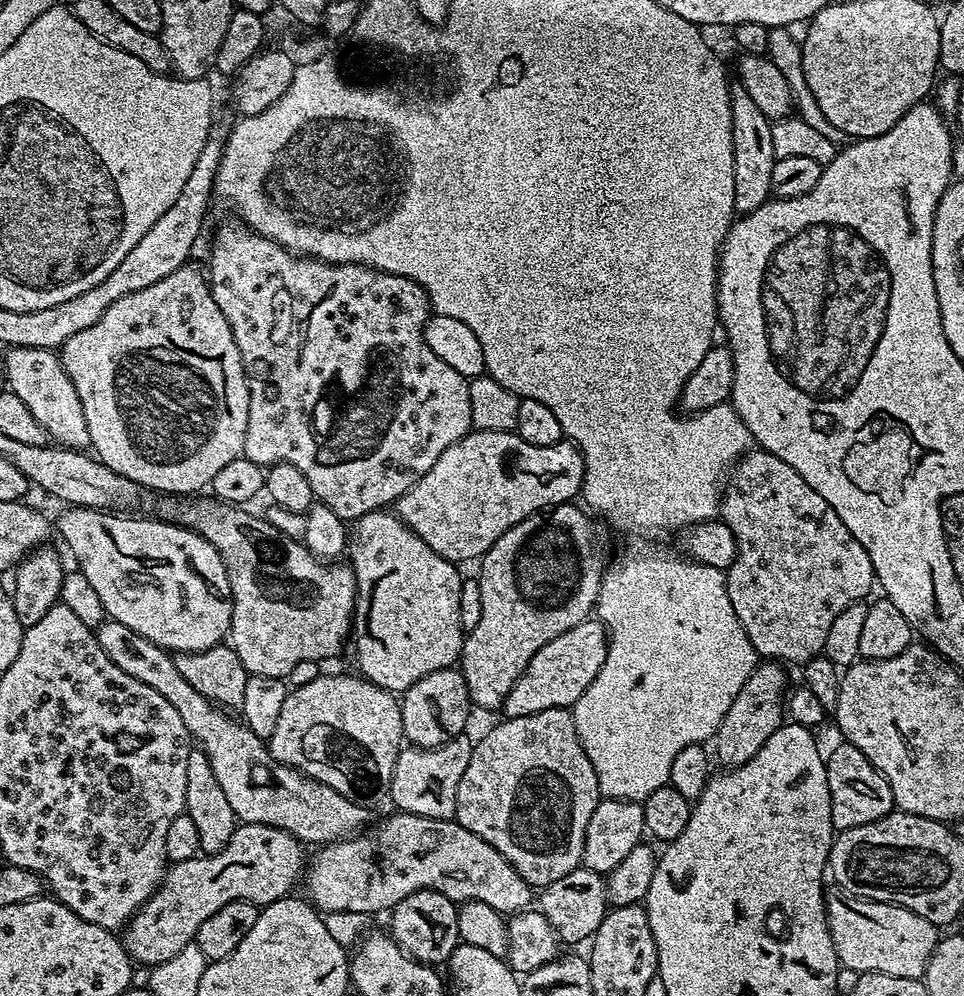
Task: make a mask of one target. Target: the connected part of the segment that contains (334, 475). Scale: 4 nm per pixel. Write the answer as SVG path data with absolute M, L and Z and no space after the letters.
M231 219L217 230L212 240L212 257L206 267L206 279L212 289L214 302L218 302L218 310L222 310L222 318L230 322L248 383L250 410L243 455L261 466L289 464L302 470L302 474L306 474L306 482L310 482L313 497L319 503L330 506L330 510L334 510L334 514L345 522L354 522L368 512L379 512L395 505L396 499L406 494L406 490L410 490L410 486L414 486L414 482L418 482L418 478L422 478L422 474L426 474L426 470L430 470L430 466L442 458L442 450L454 446L454 442L461 440L474 428L469 381L458 374L458 370L446 366L446 362L442 362L442 358L438 358L438 354L426 346L424 327L430 315L428 291L418 286L416 280L380 272L364 264L328 264L324 260L289 252L269 236L253 232L243 220Z

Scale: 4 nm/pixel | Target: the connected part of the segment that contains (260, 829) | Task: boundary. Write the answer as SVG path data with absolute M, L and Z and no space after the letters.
M240 824L230 838L230 842L226 842L226 846L221 852L210 852L190 858L186 862L178 862L172 864L165 871L164 879L160 881L156 887L156 893L151 896L136 913L133 914L131 920L128 921L122 932L122 943L124 949L132 957L137 965L148 964L147 966L155 966L166 962L166 958L174 958L174 954L178 954L178 950L182 950L182 946L193 943L198 934L198 926L202 926L202 922L206 922L206 918L210 918L210 914L214 914L217 910L222 910L222 906L226 906L226 902L231 900L248 900L257 906L273 904L276 900L281 900L283 896L289 895L293 891L292 887L296 884L296 879L301 879L302 873L306 868L306 856L304 860L305 845L297 840L295 836L290 835L286 830L278 830L274 826L262 826L261 824Z

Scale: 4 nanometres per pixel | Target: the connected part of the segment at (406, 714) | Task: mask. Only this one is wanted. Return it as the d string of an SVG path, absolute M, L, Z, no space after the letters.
M459 667L434 670L426 678L418 678L414 686L402 693L400 713L404 740L418 748L437 748L461 735L468 724L468 715L474 712L470 690L466 690L466 678Z

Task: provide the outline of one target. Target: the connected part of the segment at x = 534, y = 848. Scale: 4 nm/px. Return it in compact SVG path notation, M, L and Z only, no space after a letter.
M551 708L529 716L509 716L501 721L472 745L470 766L466 766L462 782L458 782L454 819L470 830L470 834L478 834L482 842L490 842L533 889L543 890L550 882L558 882L558 878L570 874L570 870L581 867L586 822L590 822L590 814L594 814L602 799L598 774L594 774L586 750L582 750L569 709Z

